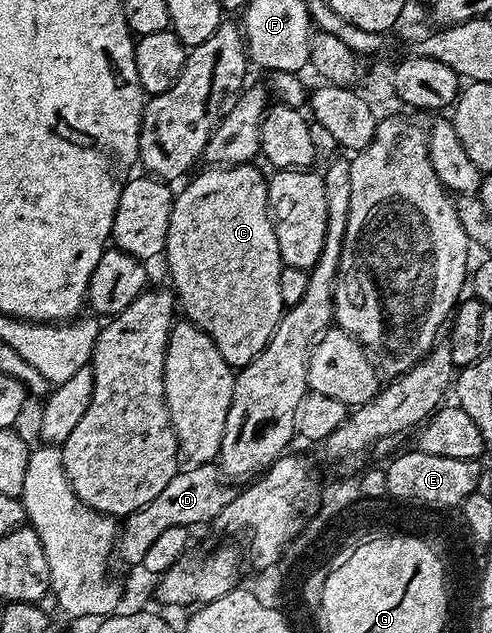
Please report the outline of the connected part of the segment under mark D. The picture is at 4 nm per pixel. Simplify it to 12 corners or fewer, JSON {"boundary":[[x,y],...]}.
{"boundary":[[215,464],[181,468],[123,518],[118,557],[139,566],[166,527],[215,522],[234,496]]}

